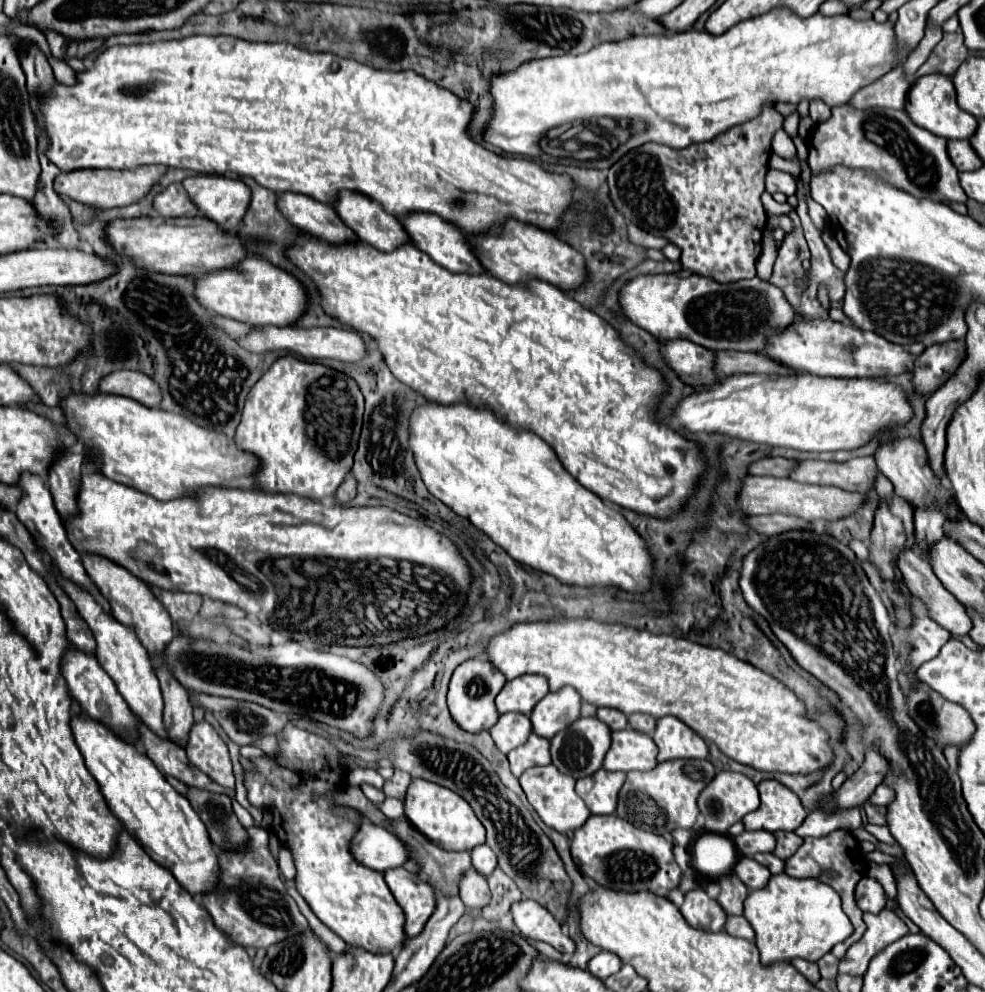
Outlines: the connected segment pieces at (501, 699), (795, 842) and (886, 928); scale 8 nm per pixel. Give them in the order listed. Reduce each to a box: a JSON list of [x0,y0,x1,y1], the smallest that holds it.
[[495,674,549,714],[773,832,803,860],[839,908,909,976]]

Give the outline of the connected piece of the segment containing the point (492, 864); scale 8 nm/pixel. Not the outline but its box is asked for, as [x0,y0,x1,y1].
[471,844,497,876]

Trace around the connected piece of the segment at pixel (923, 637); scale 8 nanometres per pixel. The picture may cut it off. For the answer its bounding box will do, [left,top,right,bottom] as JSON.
[893,596,949,668]

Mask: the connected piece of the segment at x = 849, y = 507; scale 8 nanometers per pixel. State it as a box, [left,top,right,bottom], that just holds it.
[739,476,867,522]

